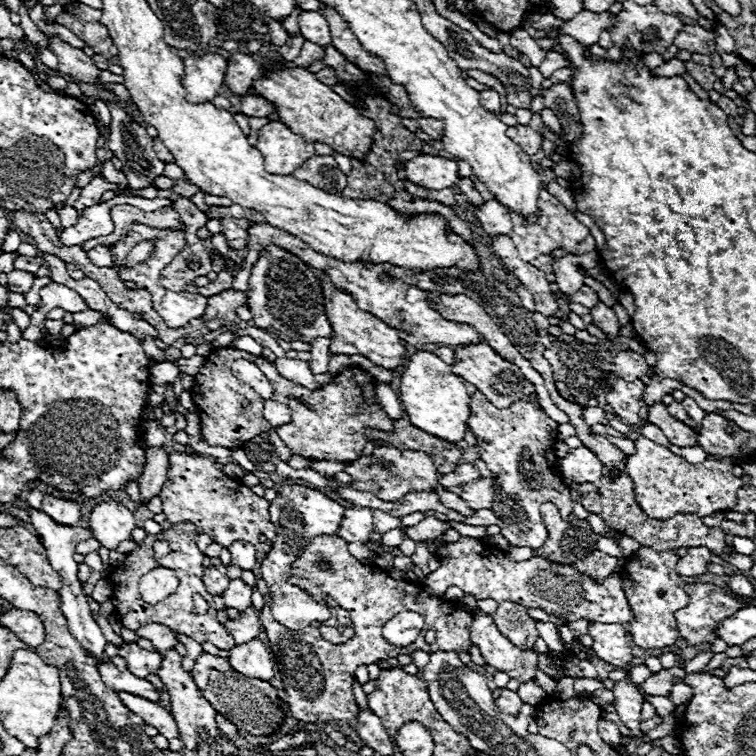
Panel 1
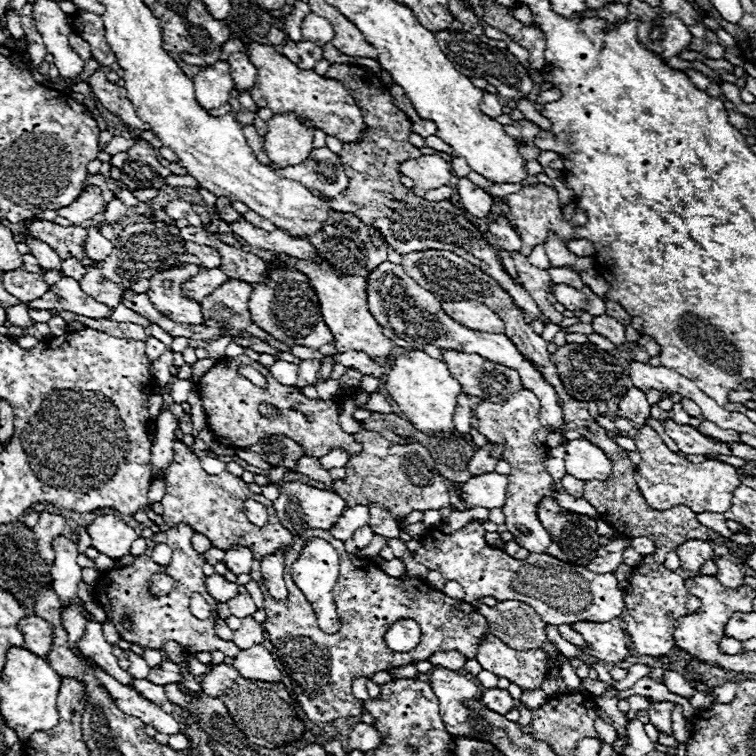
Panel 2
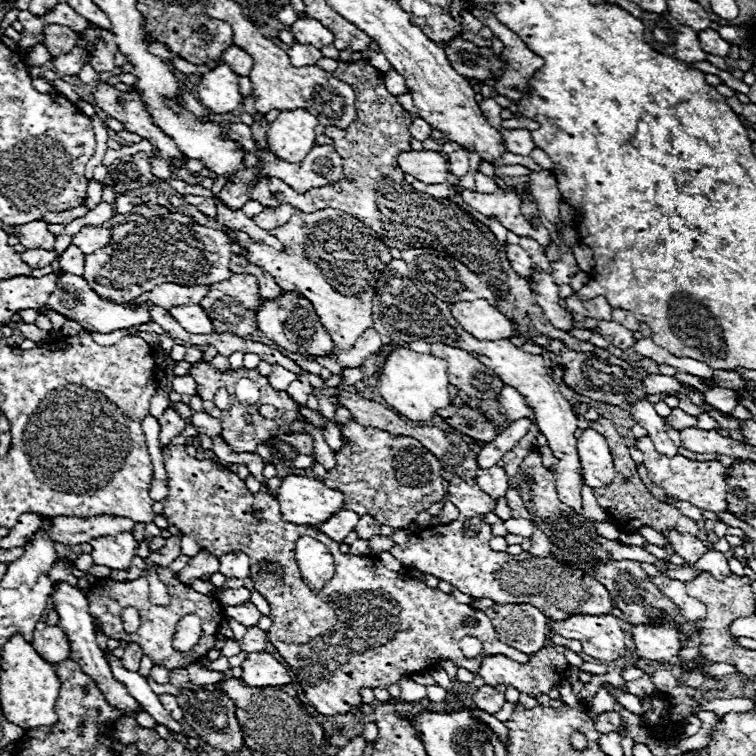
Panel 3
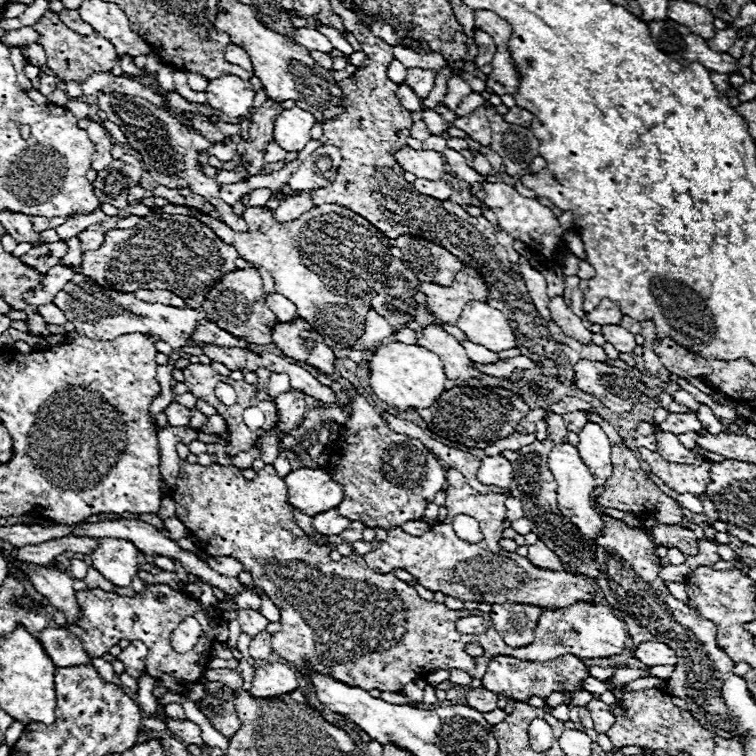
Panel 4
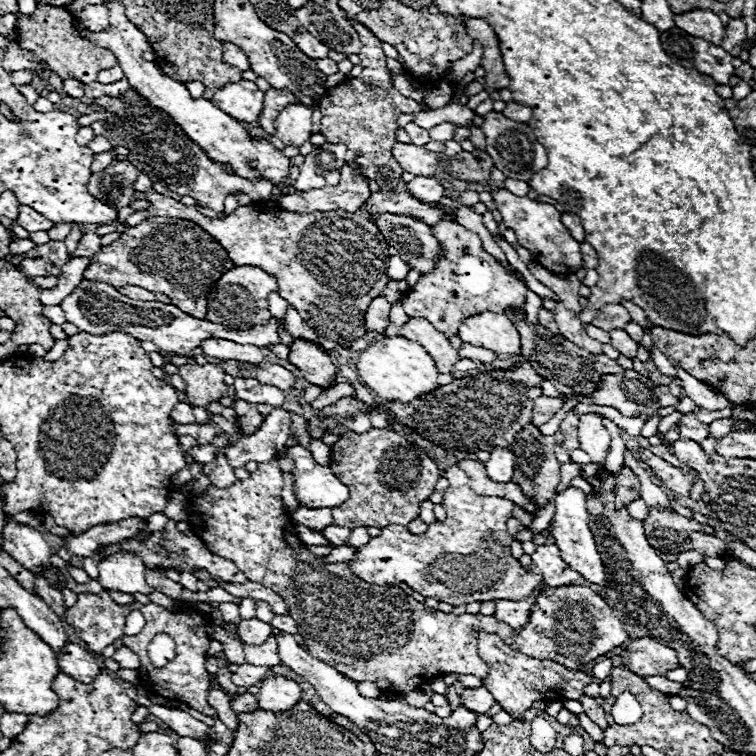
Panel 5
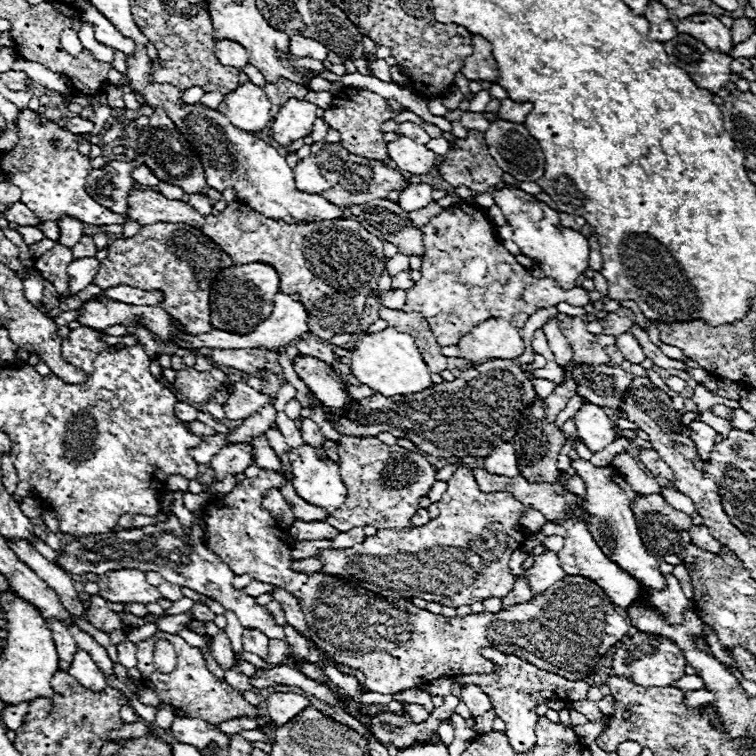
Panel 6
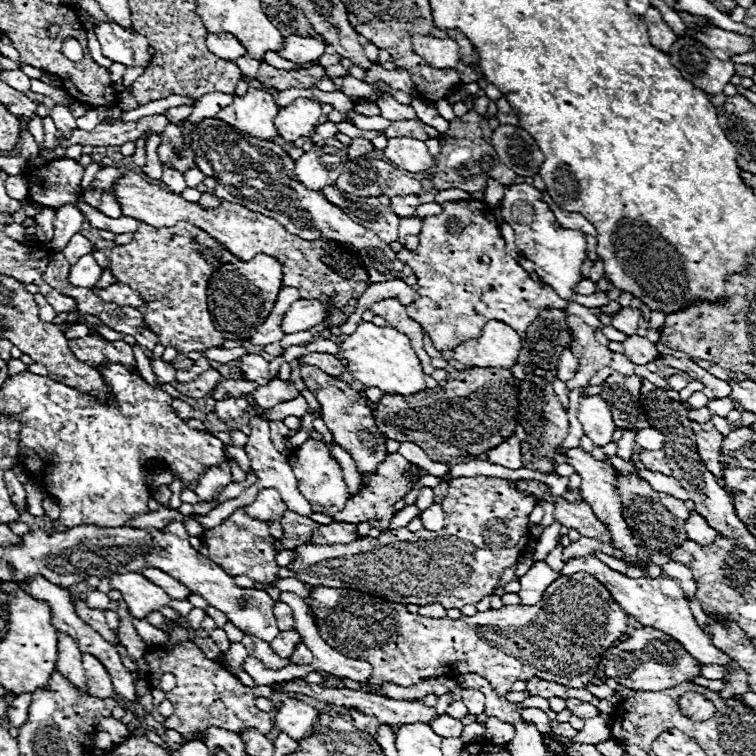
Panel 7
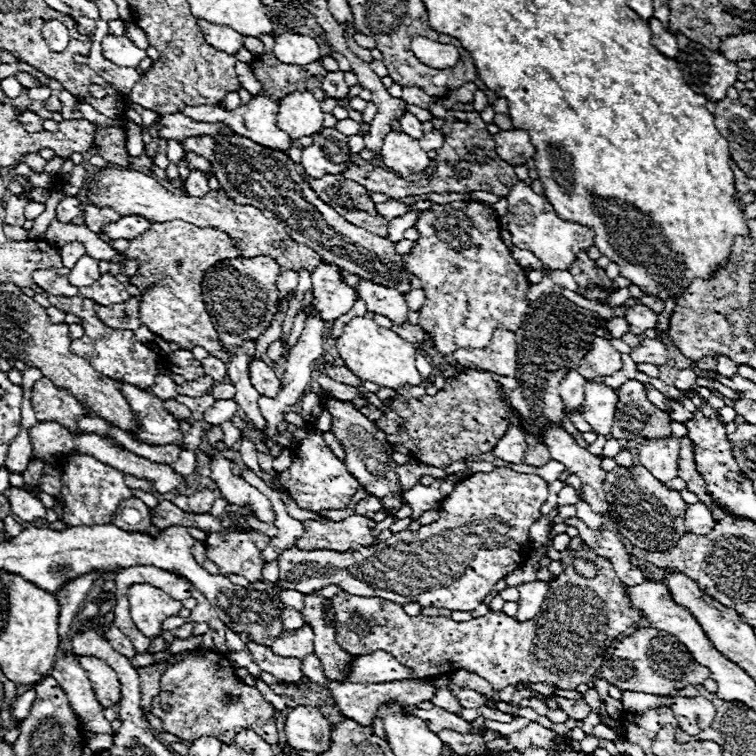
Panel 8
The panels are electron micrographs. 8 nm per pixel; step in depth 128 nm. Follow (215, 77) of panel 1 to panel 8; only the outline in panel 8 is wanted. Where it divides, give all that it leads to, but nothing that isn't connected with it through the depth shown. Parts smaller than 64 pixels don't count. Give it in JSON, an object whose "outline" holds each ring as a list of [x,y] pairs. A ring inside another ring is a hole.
{"outline":[[[256,94],[256,96],[252,96],[252,100],[250,100],[248,104],[242,104],[242,106],[238,106],[236,110],[222,110],[222,108],[218,108],[218,106],[210,105],[186,106],[186,108],[182,108],[182,114],[188,116],[188,118],[192,118],[192,120],[200,122],[222,122],[222,124],[230,124],[230,128],[232,128],[236,134],[246,136],[246,138],[250,138],[250,140],[254,140],[254,142],[258,142],[258,144],[262,144],[262,146],[266,146],[266,148],[274,148],[274,150],[286,152],[286,150],[290,148],[290,142],[292,142],[292,140],[286,136],[286,132],[282,132],[282,130],[276,128],[278,104],[276,104],[274,100],[270,100],[268,96]]]}

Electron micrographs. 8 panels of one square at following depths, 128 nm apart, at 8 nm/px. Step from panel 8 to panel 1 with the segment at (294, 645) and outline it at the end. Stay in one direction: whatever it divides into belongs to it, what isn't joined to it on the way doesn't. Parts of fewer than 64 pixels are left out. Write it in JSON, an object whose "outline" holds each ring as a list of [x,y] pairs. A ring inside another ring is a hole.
{"outline":[[[250,606],[246,608],[246,612],[240,612],[240,616],[236,620],[226,620],[226,630],[230,632],[230,636],[234,636],[236,644],[244,644],[246,640],[254,640],[260,634],[260,618],[256,614],[256,610]]]}

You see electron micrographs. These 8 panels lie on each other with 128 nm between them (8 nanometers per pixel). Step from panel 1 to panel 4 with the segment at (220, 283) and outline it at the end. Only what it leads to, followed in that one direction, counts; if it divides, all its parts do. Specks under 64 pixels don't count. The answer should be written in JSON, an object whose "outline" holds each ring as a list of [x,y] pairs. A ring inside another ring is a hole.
{"outline":[[[138,290],[138,292],[134,292],[134,296],[138,296],[138,300],[146,300],[146,302],[174,304],[176,308],[186,308],[186,302],[168,290]]]}

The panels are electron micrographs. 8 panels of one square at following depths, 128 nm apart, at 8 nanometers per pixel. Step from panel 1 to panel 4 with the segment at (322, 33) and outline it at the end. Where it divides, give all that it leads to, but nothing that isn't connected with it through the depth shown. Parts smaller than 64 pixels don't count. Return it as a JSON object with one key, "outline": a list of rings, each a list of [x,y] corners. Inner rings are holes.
{"outline":[[[296,28],[290,38],[296,42],[296,44],[302,44],[304,48],[308,50],[318,50],[318,52],[330,52],[332,50],[332,42],[328,40],[328,36],[324,36],[322,32],[318,32],[316,28]]]}

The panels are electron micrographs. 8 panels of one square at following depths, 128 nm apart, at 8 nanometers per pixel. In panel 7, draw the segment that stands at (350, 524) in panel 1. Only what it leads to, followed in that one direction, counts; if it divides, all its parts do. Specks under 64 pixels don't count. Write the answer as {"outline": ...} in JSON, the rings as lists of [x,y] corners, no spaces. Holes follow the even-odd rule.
{"outline":[[[252,414],[252,420],[250,420],[250,434],[248,434],[248,442],[244,446],[248,458],[250,458],[250,466],[252,470],[258,474],[258,486],[260,488],[276,488],[282,496],[282,500],[286,502],[288,510],[300,514],[300,516],[310,516],[312,514],[312,506],[310,502],[300,494],[298,486],[296,486],[296,476],[292,472],[292,468],[288,466],[288,458],[282,456],[272,440],[270,440],[270,424],[262,418],[262,414]]]}

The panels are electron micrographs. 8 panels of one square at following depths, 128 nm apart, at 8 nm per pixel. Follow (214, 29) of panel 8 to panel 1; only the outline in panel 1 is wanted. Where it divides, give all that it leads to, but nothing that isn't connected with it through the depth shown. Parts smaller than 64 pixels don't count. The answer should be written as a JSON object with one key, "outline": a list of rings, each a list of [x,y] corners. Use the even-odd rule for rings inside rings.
{"outline":[[[234,54],[230,60],[228,60],[228,68],[226,68],[226,86],[234,92],[234,94],[240,94],[244,96],[252,84],[254,78],[262,76],[262,68],[258,62],[254,62],[252,56],[248,54]]]}

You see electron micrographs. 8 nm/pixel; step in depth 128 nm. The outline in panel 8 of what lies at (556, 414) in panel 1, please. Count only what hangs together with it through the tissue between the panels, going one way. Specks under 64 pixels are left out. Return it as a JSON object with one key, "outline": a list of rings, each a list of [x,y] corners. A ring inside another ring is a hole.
{"outline":[[[496,328],[486,348],[458,348],[452,356],[466,368],[480,368],[500,376],[514,376],[516,336],[510,330]]]}

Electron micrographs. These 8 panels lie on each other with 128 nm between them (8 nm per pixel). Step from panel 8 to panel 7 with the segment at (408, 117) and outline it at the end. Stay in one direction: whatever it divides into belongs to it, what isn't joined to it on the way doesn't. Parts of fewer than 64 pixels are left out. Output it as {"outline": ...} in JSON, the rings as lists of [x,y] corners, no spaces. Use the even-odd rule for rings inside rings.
{"outline":[[[398,120],[392,122],[386,130],[384,136],[418,136],[420,140],[428,140],[428,134],[422,130],[420,120]]]}

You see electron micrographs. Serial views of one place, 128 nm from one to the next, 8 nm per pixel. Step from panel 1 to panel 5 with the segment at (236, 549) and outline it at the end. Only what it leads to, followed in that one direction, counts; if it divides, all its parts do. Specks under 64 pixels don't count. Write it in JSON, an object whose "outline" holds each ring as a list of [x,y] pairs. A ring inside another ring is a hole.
{"outline":[[[168,520],[166,528],[164,528],[162,532],[152,532],[152,536],[146,540],[146,544],[140,544],[136,538],[122,540],[120,544],[124,544],[124,548],[136,552],[136,554],[142,558],[142,562],[144,562],[146,566],[168,564],[168,566],[174,566],[178,572],[182,572],[182,570],[190,572],[192,568],[204,568],[204,570],[208,570],[212,576],[216,576],[218,580],[230,580],[230,578],[238,572],[238,566],[236,566],[234,562],[212,554],[212,552],[202,544],[202,540],[198,540],[196,536],[184,536],[182,532],[178,532],[174,520]]]}

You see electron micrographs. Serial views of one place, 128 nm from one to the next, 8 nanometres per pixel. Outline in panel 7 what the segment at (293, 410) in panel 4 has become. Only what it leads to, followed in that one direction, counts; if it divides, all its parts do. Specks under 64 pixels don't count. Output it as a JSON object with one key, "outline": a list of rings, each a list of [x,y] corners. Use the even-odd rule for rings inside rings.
{"outline":[[[226,458],[220,466],[210,468],[196,484],[194,492],[198,494],[198,500],[212,500],[216,498],[224,486],[228,486],[232,482],[232,466],[230,460]]]}

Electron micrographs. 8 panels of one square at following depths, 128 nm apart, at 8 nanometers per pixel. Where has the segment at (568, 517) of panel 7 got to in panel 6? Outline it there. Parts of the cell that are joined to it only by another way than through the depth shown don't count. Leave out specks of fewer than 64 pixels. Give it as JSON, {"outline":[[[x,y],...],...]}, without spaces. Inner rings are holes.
{"outline":[[[474,468],[472,472],[482,492],[510,492],[512,496],[516,496],[516,500],[522,500],[526,508],[540,510],[550,522],[564,516],[566,502],[584,502],[580,496],[564,492],[560,484],[530,484],[522,476],[496,476],[488,474],[484,468]]]}

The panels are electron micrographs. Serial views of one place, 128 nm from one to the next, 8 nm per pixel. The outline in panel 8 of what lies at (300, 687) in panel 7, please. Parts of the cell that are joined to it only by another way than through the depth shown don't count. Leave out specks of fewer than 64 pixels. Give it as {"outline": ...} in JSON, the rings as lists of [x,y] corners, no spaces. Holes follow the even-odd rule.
{"outline":[[[408,706],[406,711],[414,716],[418,716],[418,718],[422,718],[422,720],[426,720],[428,728],[432,732],[436,732],[436,734],[442,728],[448,728],[448,730],[454,730],[454,732],[468,732],[470,730],[470,724],[466,720],[462,720],[460,716],[456,716],[452,712],[446,712],[446,710],[438,708],[438,706],[434,706],[432,710],[420,710],[420,708],[415,706],[410,708]]]}

